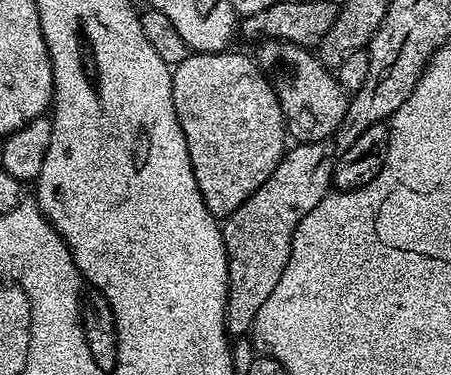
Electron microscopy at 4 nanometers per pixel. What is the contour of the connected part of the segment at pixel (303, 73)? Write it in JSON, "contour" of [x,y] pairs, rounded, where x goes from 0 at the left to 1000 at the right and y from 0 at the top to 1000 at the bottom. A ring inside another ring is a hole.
{"contour":[[[603,104],[581,107],[576,117],[565,160],[579,192],[596,208],[619,264],[639,363],[659,381],[723,376],[738,363],[752,328],[761,328],[761,307],[769,307],[774,293],[774,259],[745,203],[703,147],[690,147],[687,133],[670,120]]]}

